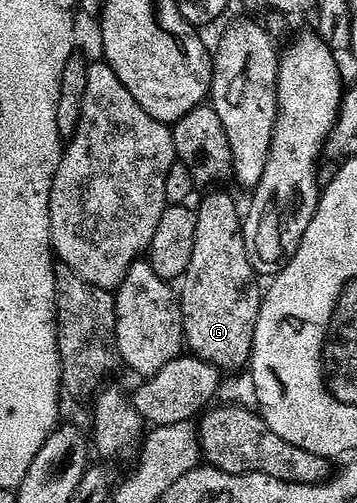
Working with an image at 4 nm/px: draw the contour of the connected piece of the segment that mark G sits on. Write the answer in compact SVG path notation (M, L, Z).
M210 190L194 208L196 238L192 258L180 277L182 338L193 355L226 374L247 367L252 350L258 307L262 301L260 284L249 264L242 237L242 216L238 204L226 192Z

